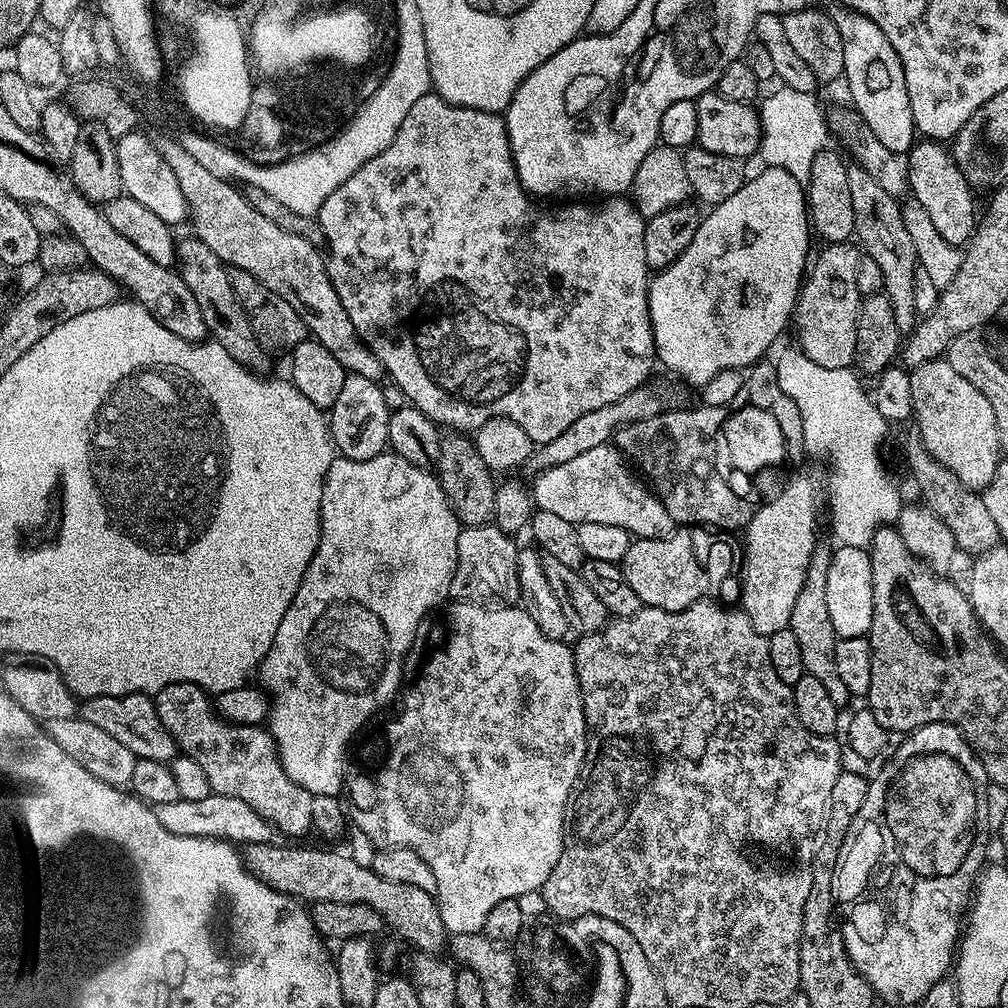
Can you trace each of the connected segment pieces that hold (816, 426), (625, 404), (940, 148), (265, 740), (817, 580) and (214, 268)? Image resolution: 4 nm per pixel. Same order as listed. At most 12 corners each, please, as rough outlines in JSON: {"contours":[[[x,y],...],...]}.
{"contours":[[[799,347],[774,375],[836,475],[832,536],[868,548],[902,507],[890,423],[852,368]],[[647,387],[582,414],[524,465],[536,476],[659,414]],[[924,138],[906,153],[911,199],[946,242],[978,227],[973,189],[951,151]],[[190,682],[155,693],[161,724],[213,792],[284,836],[313,831],[311,794],[276,739],[230,724]],[[817,543],[788,627],[805,673],[834,706],[850,697],[834,663],[838,637],[826,607],[833,549]],[[189,238],[178,271],[221,353],[264,374],[258,342],[229,269]]]}

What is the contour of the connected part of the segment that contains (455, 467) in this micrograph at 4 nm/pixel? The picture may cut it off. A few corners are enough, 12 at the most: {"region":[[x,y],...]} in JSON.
{"region":[[465,433],[441,435],[434,472],[463,527],[495,521],[494,473]]}

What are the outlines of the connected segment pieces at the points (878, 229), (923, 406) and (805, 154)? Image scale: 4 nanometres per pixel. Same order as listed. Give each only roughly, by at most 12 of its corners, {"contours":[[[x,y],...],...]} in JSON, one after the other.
{"contours":[[[849,167],[855,239],[882,270],[897,330],[911,333],[914,242],[901,201]],[[946,358],[910,372],[914,427],[983,490],[1002,453],[985,396]],[[787,86],[758,104],[759,159],[807,181],[830,140],[813,93]]]}

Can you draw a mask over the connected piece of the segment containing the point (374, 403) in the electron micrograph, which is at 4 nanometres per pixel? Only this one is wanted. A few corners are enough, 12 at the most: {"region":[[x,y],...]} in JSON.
{"region":[[345,375],[330,410],[346,460],[388,448],[390,411],[377,381]]}

